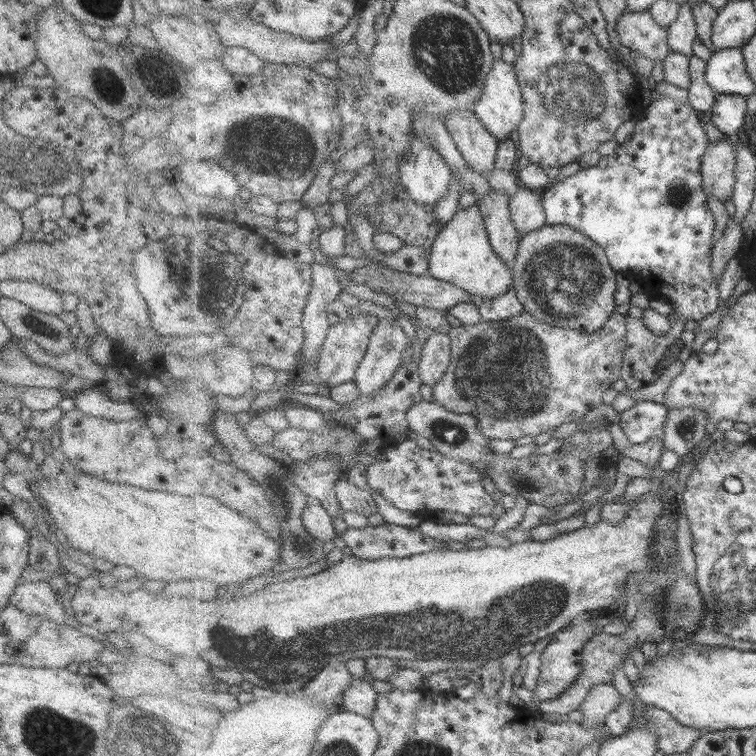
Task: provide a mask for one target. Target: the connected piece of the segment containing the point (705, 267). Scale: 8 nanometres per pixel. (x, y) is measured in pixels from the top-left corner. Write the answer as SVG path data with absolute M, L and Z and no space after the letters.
M658 96L656 100L651 100L647 105L647 111L643 117L639 117L633 135L623 144L618 144L612 154L605 155L599 159L598 164L586 169L580 169L579 172L557 181L552 186L544 191L543 204L546 208L548 224L563 224L572 226L575 230L581 231L584 236L591 238L599 246L606 248L606 255L610 260L611 266L616 272L638 272L641 269L649 270L651 274L661 278L663 282L663 296L667 298L667 302L672 306L672 314L685 322L688 320L700 321L713 314L719 305L723 304L719 300L719 285L714 272L712 271L712 238L715 235L716 218L714 212L709 208L708 194L704 191L703 175L702 175L702 160L707 147L711 144L707 138L706 130L703 130L701 122L701 111L691 106L690 102L679 104L668 96Z

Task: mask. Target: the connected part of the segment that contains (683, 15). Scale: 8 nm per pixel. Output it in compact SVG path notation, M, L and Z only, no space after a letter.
M685 2L677 20L668 27L668 43L671 50L692 57L694 44L699 41L698 25L691 3Z

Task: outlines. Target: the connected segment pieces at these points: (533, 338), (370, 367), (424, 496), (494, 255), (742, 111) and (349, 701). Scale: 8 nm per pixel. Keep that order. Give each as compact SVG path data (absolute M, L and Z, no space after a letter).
M525 310L519 316L504 321L481 321L479 324L453 327L449 331L452 338L452 359L447 372L432 387L432 396L441 406L457 414L470 414L477 417L479 430L486 438L497 440L515 441L524 436L534 438L544 432L553 432L557 426L569 422L580 422L585 414L589 414L593 408L603 404L603 392L611 388L615 380L622 375L623 355L625 354L625 341L627 336L626 315L615 312L613 316L603 325L603 328L592 333L576 331L572 328L561 328L539 320L529 311Z
M379 319L367 354L356 372L355 381L362 395L377 394L391 382L402 366L401 358L407 344L409 338L396 320Z
M414 438L400 439L399 444L389 449L381 448L374 453L374 457L375 463L365 472L367 484L397 509L412 513L419 512L419 510L427 510L431 513L457 512L468 518L473 516L488 517L495 510L493 496L487 494L487 490L483 486L483 476L473 465L459 459L451 459L445 455L438 456L432 450L423 450L421 446L417 446Z
M478 205L459 209L456 212L456 215L440 231L429 261L429 274L464 288L473 298L477 298L475 301L477 303L509 292L514 286L514 270L491 246L486 221Z
M718 94L711 120L729 137L734 138L747 116L747 97L736 94Z
M353 677L343 691L339 708L367 718L375 714L378 693L363 677Z

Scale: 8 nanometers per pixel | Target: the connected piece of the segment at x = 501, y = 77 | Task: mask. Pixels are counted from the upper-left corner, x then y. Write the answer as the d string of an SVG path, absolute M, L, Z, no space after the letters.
M502 59L495 60L487 80L479 100L475 102L472 109L477 113L487 130L500 141L509 137L509 134L513 130L517 130L524 120L523 90L519 85L518 73L514 71L514 65L504 62Z

